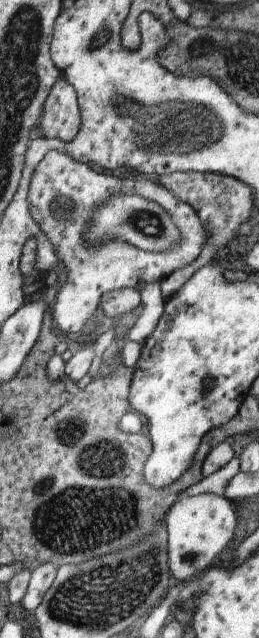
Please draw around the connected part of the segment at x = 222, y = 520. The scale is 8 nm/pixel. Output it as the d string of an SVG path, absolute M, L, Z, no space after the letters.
M203 493L193 496L181 496L165 515L168 530L168 567L178 581L200 575L218 562L220 553L234 539L238 525L235 506L225 496Z

